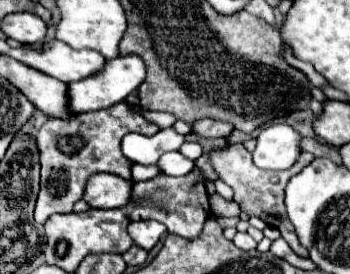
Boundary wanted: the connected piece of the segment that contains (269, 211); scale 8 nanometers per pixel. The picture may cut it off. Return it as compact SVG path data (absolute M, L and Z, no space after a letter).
M238 142L238 144L228 144L228 146L222 146L222 148L212 148L212 150L208 152L208 158L210 158L214 170L218 172L218 178L224 180L226 184L230 184L230 186L234 188L234 200L240 204L240 208L242 208L248 216L262 218L262 220L268 222L270 226L278 228L280 234L282 234L282 238L290 244L290 248L292 248L298 256L306 258L306 256L308 256L308 254L306 254L306 248L300 246L300 242L298 242L298 238L296 238L296 232L294 232L294 226L292 226L290 220L286 218L286 210L284 210L284 186L286 186L286 182L288 182L294 174L298 174L304 166L308 166L308 164L314 160L314 156L308 154L308 152L302 152L300 158L296 160L296 164L290 166L288 170L270 172L270 170L260 170L260 168L256 168L254 162L252 162L252 154L244 148L244 144Z

